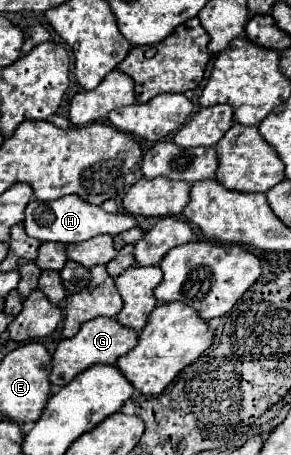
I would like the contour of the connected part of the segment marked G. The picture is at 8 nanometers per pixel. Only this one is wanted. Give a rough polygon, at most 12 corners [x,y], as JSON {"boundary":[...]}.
{"boundary":[[114,317],[84,323],[54,351],[50,381],[64,387],[100,363],[114,365],[138,331]]}

